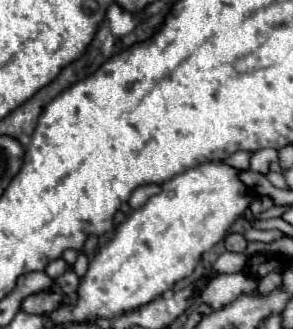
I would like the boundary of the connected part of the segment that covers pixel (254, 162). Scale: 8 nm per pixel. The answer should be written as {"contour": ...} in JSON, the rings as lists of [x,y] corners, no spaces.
{"contour":[[[260,149],[250,155],[250,169],[258,173],[268,173],[268,163],[276,161],[276,151],[274,149]]]}

